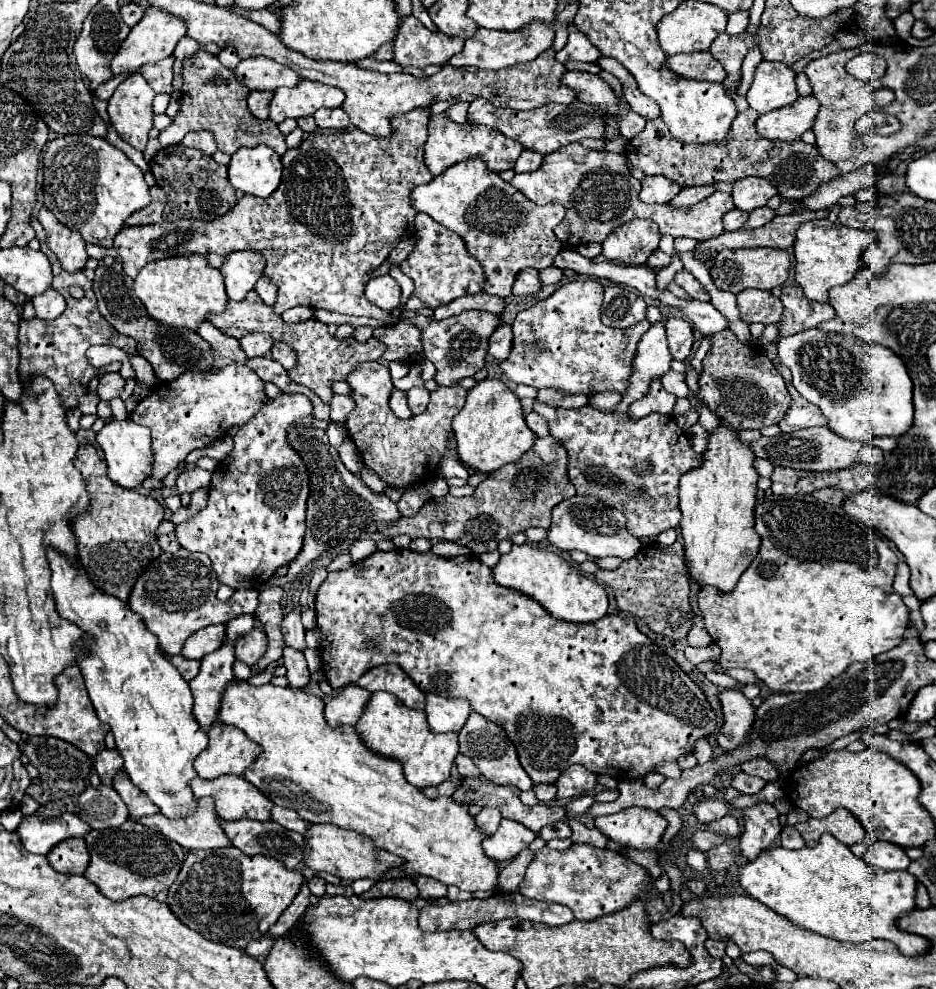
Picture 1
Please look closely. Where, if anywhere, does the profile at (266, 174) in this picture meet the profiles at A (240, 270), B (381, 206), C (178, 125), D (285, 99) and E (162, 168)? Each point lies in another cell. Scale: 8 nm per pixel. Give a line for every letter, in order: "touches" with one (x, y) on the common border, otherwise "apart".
A: apart
B: touches (272, 193)
C: touches (258, 145)
D: apart
E: touches (228, 179)

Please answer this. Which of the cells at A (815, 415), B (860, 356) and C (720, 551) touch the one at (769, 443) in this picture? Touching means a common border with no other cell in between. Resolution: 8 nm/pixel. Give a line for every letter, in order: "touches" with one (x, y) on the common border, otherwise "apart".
A: touches (804, 428)
B: touches (843, 436)
C: touches (751, 450)

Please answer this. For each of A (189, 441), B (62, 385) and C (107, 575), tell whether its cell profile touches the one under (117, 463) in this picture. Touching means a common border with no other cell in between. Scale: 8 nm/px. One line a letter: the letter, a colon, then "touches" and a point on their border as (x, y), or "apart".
A: touches (151, 441)
B: apart
C: touches (112, 480)

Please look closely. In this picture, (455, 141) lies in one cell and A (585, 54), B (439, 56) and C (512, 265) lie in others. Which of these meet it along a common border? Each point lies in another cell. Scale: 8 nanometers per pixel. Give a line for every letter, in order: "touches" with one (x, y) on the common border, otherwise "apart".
A: apart
B: apart
C: touches (467, 160)

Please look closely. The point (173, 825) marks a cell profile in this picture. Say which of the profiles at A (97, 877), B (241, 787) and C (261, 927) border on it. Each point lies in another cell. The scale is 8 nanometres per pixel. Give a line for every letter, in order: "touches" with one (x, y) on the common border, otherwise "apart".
A: touches (163, 835)
B: touches (213, 804)
C: touches (208, 848)

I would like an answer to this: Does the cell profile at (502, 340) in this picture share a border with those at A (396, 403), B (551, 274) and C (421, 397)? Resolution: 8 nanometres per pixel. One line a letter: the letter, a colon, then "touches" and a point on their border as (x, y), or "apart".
A: apart
B: apart
C: apart

